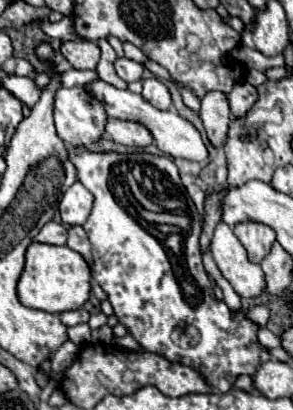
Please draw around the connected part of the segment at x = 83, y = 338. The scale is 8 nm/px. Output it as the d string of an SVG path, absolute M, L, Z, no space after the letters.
M86 323L74 325L74 327L68 329L68 335L70 335L70 339L72 339L78 347L80 347L80 345L86 345L86 343L90 341L90 327L88 327Z

